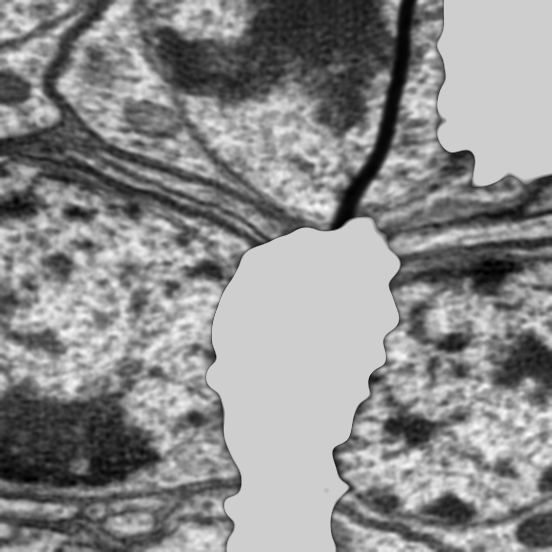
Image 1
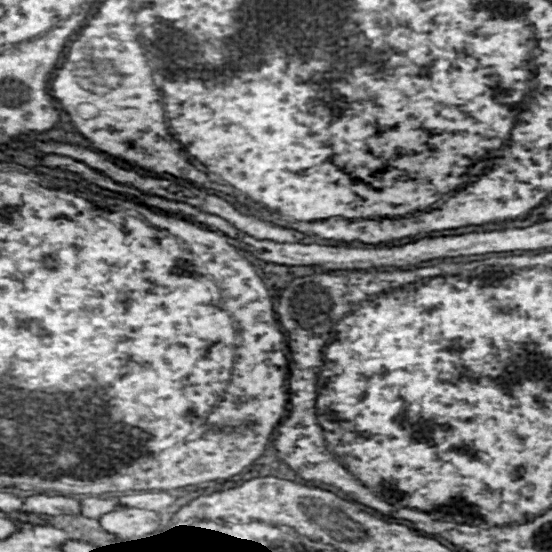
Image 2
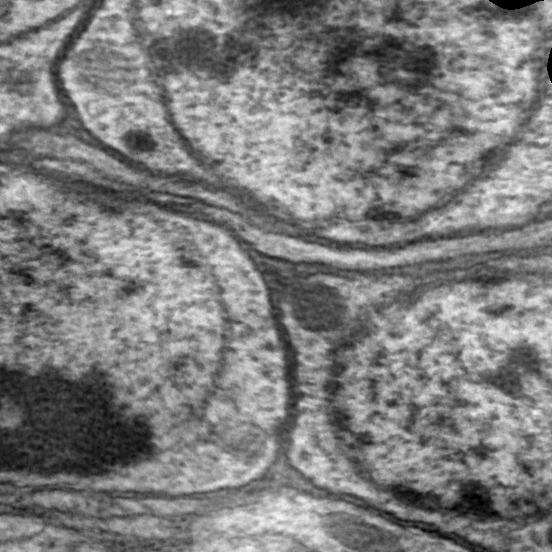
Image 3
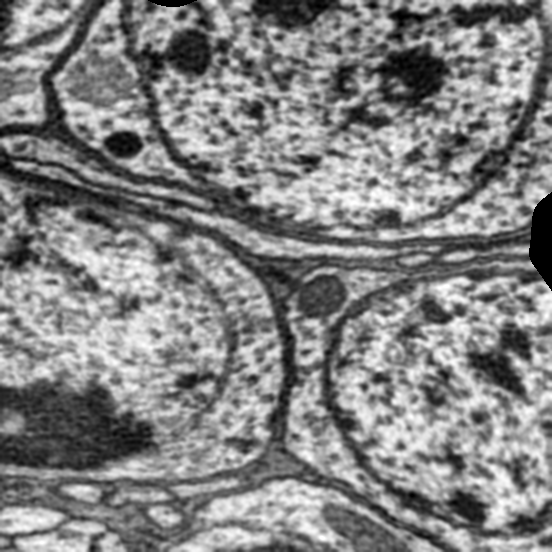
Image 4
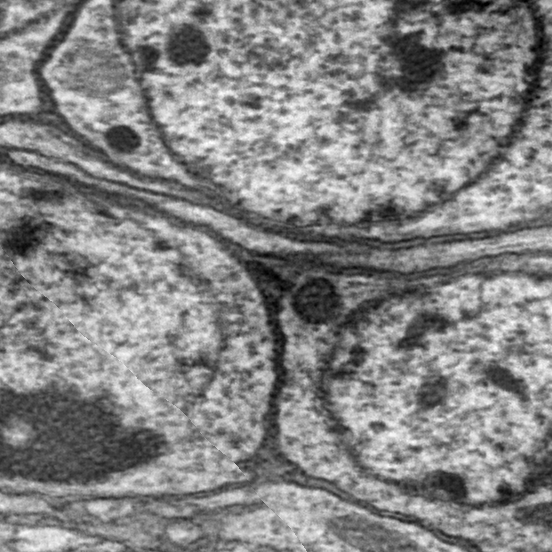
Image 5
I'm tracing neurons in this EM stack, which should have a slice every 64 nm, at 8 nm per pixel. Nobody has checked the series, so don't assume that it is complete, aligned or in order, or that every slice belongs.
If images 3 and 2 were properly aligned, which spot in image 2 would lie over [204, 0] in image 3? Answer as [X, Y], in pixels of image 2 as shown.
[202, 2]

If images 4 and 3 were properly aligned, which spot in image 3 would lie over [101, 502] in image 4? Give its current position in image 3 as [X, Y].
[97, 512]

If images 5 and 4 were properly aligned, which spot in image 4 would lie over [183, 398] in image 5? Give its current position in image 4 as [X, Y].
[190, 410]

